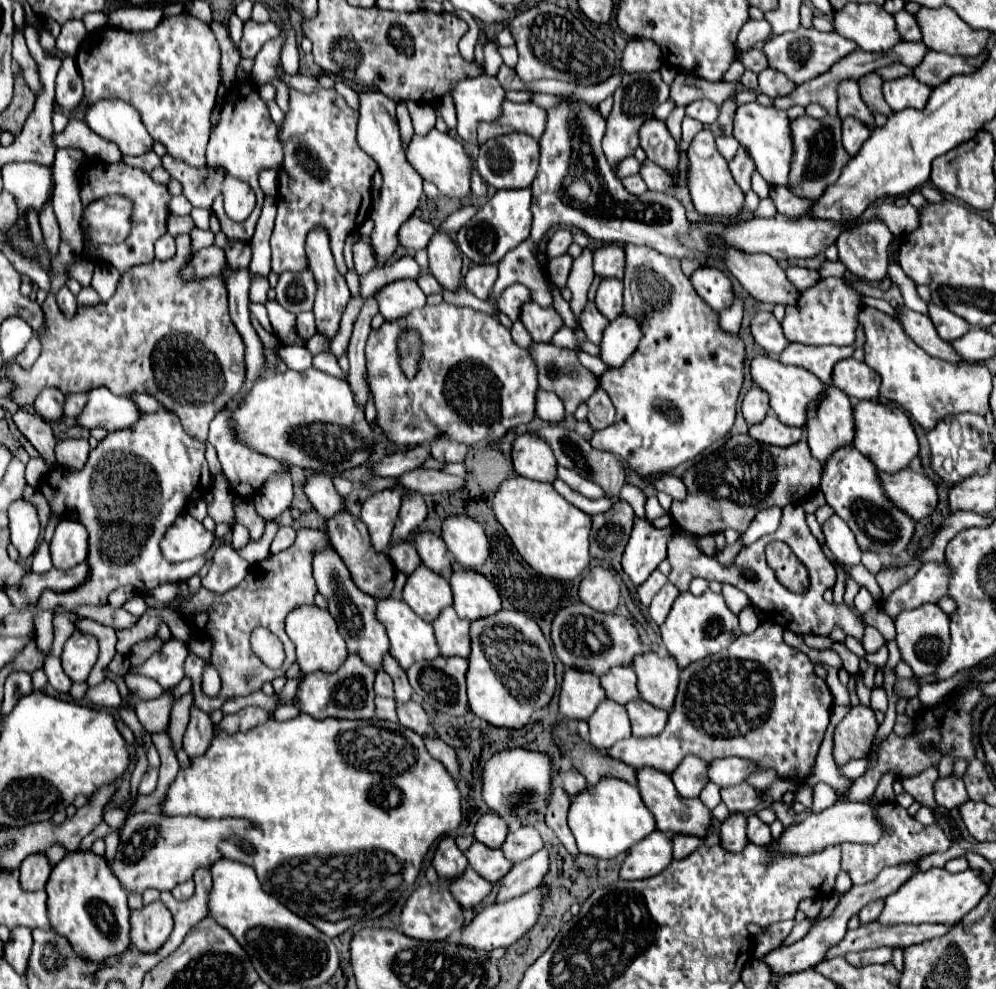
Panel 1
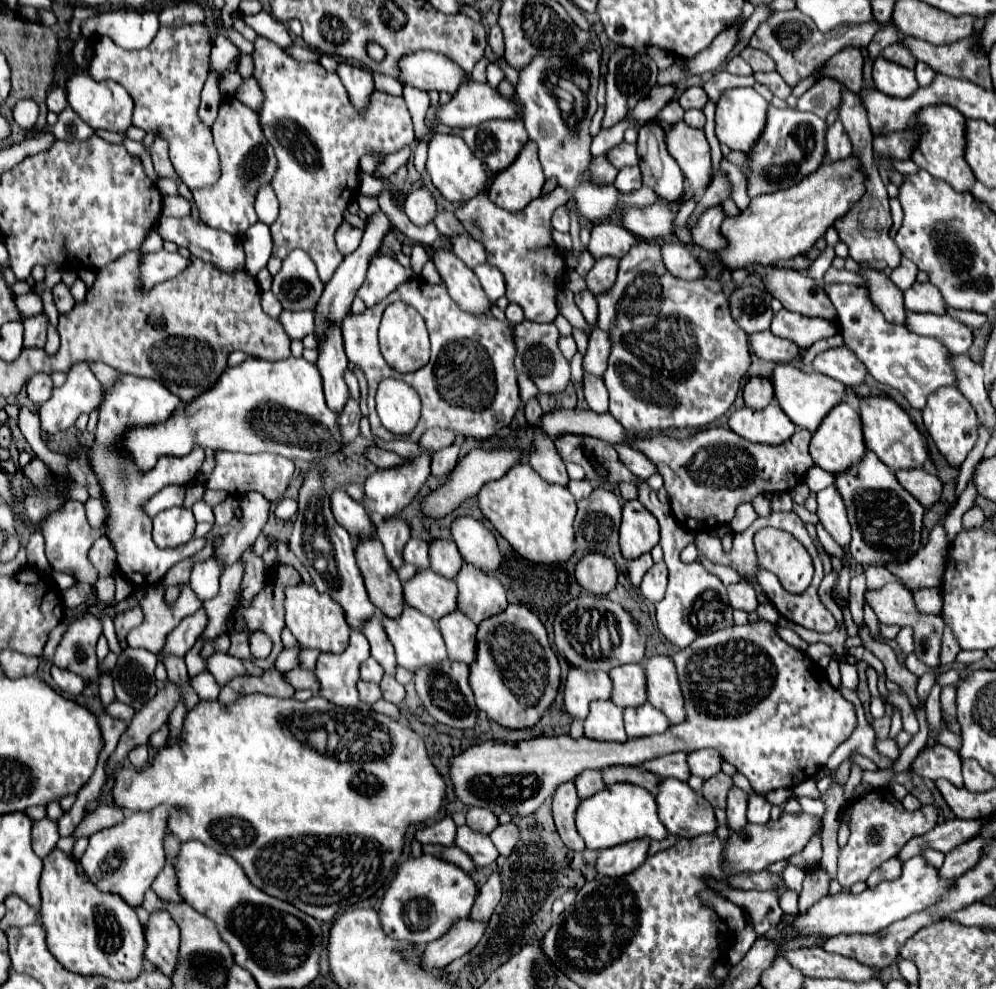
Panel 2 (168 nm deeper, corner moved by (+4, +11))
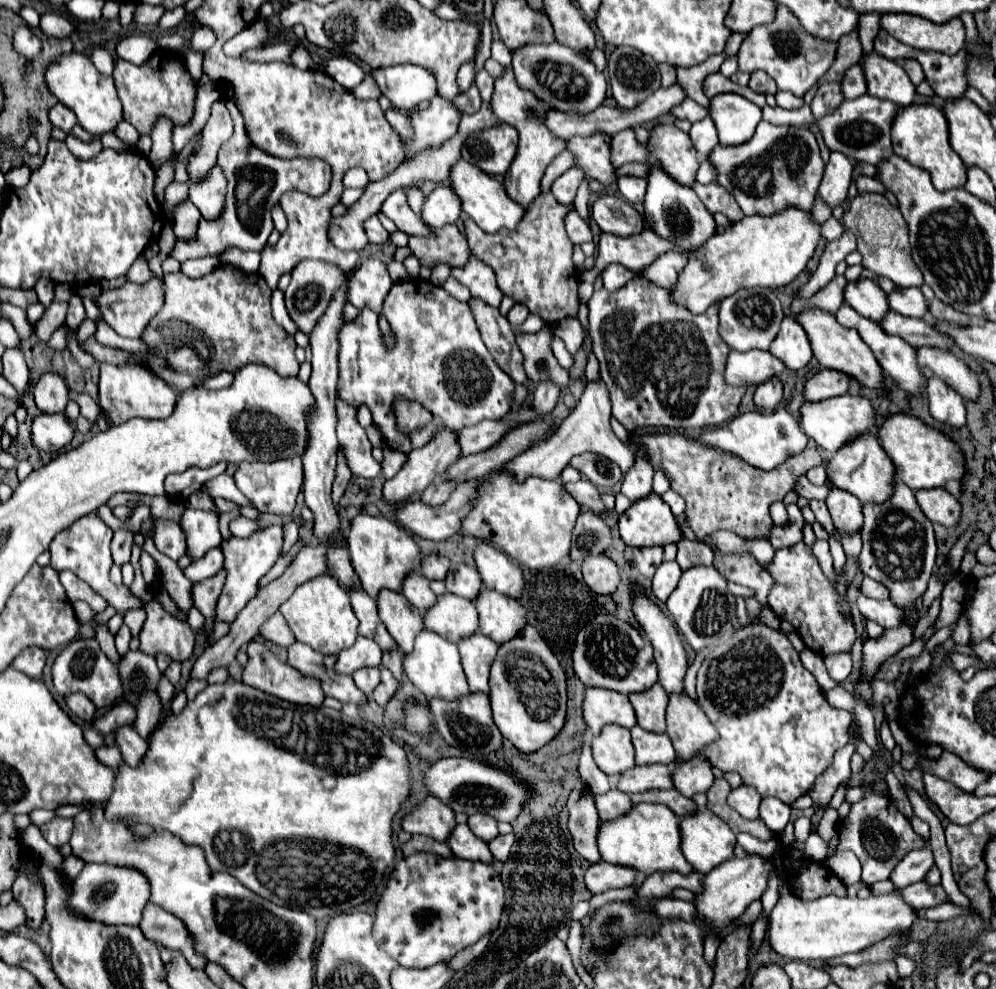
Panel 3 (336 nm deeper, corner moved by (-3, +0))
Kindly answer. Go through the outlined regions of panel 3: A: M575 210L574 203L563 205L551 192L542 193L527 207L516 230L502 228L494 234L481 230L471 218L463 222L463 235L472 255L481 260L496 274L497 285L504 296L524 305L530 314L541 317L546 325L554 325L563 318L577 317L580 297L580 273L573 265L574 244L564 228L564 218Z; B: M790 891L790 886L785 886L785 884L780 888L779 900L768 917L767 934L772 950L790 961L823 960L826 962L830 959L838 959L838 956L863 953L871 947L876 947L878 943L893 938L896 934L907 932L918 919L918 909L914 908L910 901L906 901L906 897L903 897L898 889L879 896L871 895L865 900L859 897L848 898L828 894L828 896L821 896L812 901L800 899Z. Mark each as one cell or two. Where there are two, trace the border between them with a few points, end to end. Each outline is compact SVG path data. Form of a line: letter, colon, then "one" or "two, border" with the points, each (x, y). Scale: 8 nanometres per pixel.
A: one
B: one

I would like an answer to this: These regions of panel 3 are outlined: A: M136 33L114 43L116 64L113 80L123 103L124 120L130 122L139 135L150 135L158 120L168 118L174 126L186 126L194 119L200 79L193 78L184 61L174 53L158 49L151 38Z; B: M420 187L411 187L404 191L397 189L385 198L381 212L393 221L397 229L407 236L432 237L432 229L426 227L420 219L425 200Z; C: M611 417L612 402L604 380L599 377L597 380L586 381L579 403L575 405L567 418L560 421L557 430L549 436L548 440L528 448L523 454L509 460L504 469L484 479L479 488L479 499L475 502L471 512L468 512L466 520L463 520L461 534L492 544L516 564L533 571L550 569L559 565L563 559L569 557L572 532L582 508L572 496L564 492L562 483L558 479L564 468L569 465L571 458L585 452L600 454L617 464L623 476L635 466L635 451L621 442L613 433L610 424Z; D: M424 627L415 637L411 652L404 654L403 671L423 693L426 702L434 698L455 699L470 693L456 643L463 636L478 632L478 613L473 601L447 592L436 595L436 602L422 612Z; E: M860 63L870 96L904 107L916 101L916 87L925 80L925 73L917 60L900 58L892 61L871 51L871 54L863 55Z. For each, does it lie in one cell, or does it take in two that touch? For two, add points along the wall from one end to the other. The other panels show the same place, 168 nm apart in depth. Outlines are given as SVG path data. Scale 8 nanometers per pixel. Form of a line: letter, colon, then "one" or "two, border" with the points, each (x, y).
A: two, border (158, 50), (140, 64), (116, 58)
B: two, border (406, 191), (407, 203), (419, 217)
C: two, border (504, 469), (519, 482), (531, 475), (558, 480)
D: two, border (423, 627), (427, 627), (455, 643)
E: two, border (894, 60), (906, 73), (916, 86)

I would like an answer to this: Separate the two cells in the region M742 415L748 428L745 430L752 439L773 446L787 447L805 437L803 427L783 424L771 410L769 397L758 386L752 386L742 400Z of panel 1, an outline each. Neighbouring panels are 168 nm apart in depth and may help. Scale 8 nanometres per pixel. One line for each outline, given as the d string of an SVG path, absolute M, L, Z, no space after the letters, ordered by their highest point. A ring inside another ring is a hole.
M755 385L744 394L741 406L742 415L748 426L764 420L768 411L771 410L768 395Z
M773 410L759 423L749 425L745 430L752 439L773 446L787 447L796 444L805 437L803 427L794 427L783 424Z

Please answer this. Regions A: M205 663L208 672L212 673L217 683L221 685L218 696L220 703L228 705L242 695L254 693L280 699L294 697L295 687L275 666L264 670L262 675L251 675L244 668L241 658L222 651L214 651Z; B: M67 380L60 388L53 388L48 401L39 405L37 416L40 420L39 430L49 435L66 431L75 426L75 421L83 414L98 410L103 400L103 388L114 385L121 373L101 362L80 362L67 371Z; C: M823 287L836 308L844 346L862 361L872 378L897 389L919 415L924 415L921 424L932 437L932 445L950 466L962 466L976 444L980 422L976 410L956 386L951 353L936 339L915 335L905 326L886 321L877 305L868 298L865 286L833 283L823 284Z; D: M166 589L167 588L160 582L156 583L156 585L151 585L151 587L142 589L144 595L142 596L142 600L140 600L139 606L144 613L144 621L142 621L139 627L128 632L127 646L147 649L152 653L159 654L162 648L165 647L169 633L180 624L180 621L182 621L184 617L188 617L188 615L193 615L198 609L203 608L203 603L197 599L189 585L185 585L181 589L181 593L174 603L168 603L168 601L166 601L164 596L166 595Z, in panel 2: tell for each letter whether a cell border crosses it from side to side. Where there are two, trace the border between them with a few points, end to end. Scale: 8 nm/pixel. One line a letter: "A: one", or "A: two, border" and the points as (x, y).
A: two, border (247, 674), (236, 675), (221, 686)
B: two, border (87, 363), (87, 366), (103, 387)
C: two, border (955, 386), (947, 385), (938, 388), (926, 399), (925, 405), (919, 412)
D: one

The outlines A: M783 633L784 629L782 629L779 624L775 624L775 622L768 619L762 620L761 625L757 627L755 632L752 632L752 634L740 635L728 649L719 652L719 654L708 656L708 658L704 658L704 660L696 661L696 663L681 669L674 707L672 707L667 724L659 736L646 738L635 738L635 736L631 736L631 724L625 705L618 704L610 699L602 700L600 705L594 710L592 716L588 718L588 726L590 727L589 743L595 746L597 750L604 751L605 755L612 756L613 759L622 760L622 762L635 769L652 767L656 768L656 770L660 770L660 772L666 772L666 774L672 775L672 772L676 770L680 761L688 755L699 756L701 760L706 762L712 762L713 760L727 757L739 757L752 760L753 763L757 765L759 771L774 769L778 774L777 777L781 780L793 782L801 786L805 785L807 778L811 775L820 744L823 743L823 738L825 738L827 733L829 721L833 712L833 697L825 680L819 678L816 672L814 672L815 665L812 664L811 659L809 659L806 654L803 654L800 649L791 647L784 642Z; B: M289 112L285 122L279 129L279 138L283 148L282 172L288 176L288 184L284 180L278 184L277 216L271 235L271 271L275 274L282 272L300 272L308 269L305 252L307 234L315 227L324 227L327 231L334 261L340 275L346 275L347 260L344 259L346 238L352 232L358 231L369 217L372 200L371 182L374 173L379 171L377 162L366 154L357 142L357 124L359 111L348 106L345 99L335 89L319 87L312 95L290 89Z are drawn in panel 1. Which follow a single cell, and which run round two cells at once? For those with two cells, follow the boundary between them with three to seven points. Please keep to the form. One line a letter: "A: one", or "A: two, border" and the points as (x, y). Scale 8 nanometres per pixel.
A: two, border (631, 736), (619, 739), (603, 750)
B: one

